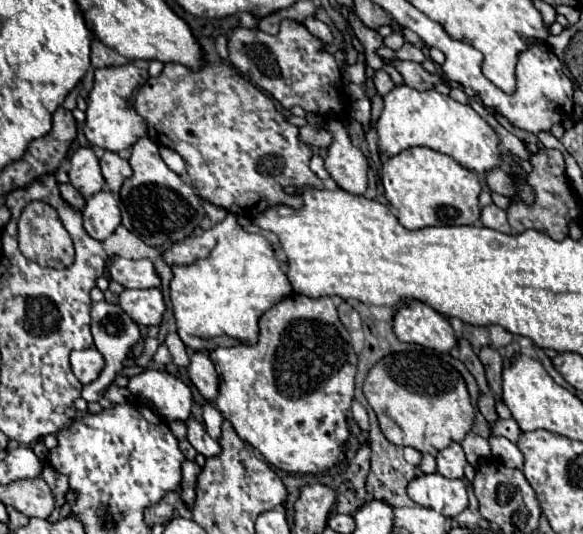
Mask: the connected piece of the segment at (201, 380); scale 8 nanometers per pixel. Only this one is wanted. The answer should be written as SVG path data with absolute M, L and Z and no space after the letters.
M193 353L191 365L189 365L189 379L199 389L199 393L207 401L215 401L219 393L219 377L215 373L215 367L207 353Z

